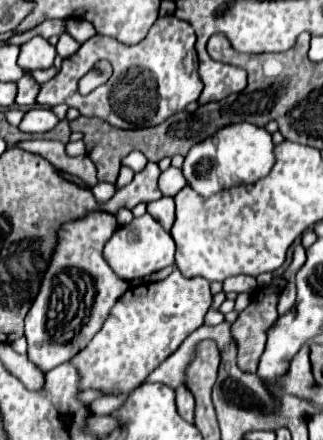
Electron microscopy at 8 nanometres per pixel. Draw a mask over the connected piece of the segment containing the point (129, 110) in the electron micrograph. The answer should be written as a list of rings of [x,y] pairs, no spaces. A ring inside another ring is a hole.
[[[160,16],[148,36],[134,46],[96,34],[86,40],[78,52],[64,58],[60,72],[42,84],[36,102],[38,106],[66,104],[76,108],[82,116],[98,116],[116,128],[156,126],[174,112],[182,112],[186,104],[198,100],[202,92],[194,42],[196,36],[192,26],[176,16]],[[98,60],[108,60],[112,64],[112,76],[92,94],[80,96],[76,90],[76,78],[82,78]]]

